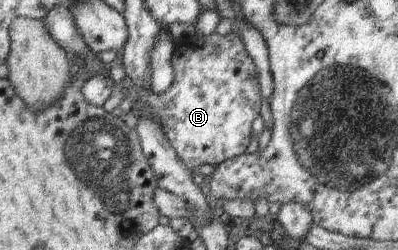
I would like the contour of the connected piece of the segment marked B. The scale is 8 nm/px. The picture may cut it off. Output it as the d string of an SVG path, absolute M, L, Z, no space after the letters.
M213 32L203 37L203 47L176 45L170 59L174 78L172 86L164 94L139 91L129 76L121 79L122 99L131 99L132 112L138 119L150 112L150 117L160 125L161 131L169 140L169 145L176 151L178 158L189 171L196 171L198 166L209 163L217 167L228 159L245 154L251 141L251 125L260 115L262 95L258 71L253 59L244 48L242 39L235 32L221 35Z

